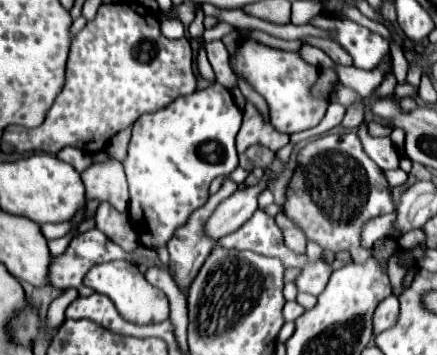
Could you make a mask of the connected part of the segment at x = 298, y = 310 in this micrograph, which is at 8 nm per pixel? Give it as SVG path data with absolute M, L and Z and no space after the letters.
M288 301L282 313L284 313L284 321L296 321L304 313L304 307L300 307L296 301Z

